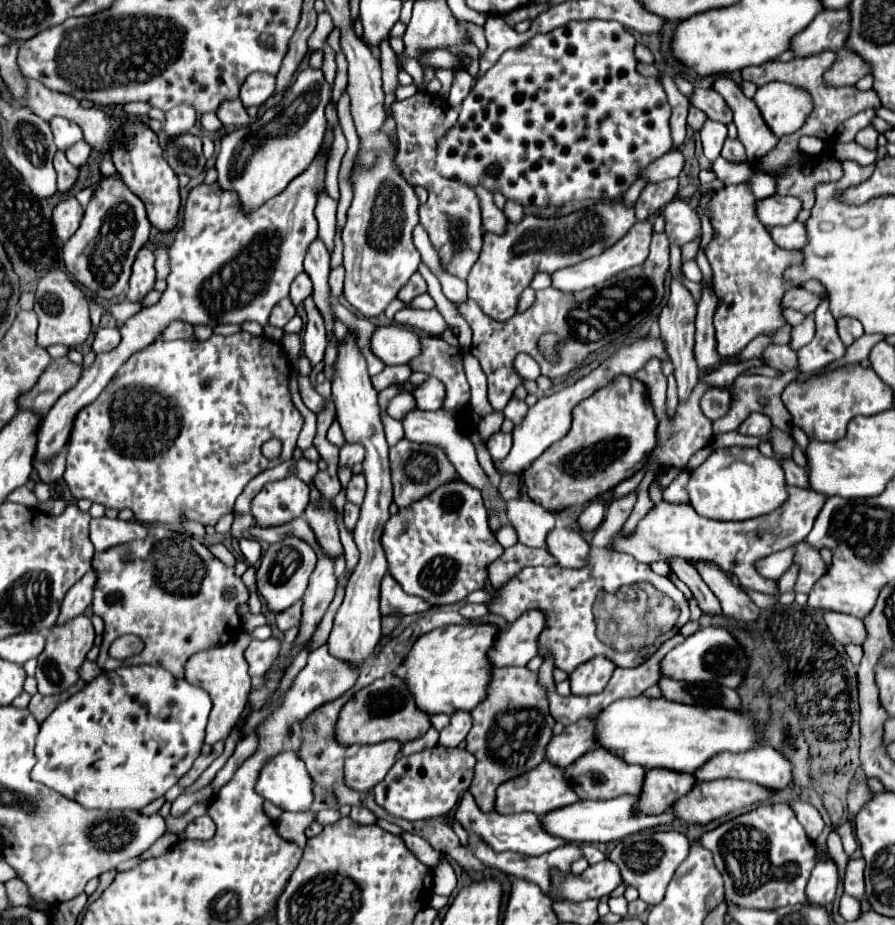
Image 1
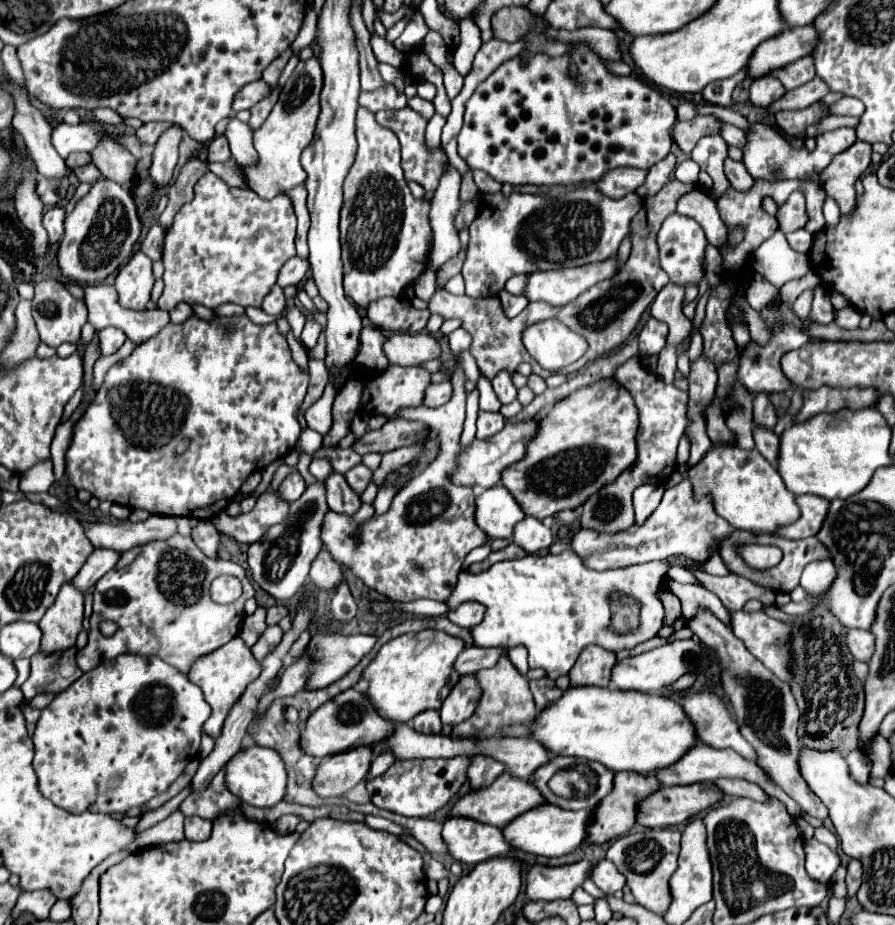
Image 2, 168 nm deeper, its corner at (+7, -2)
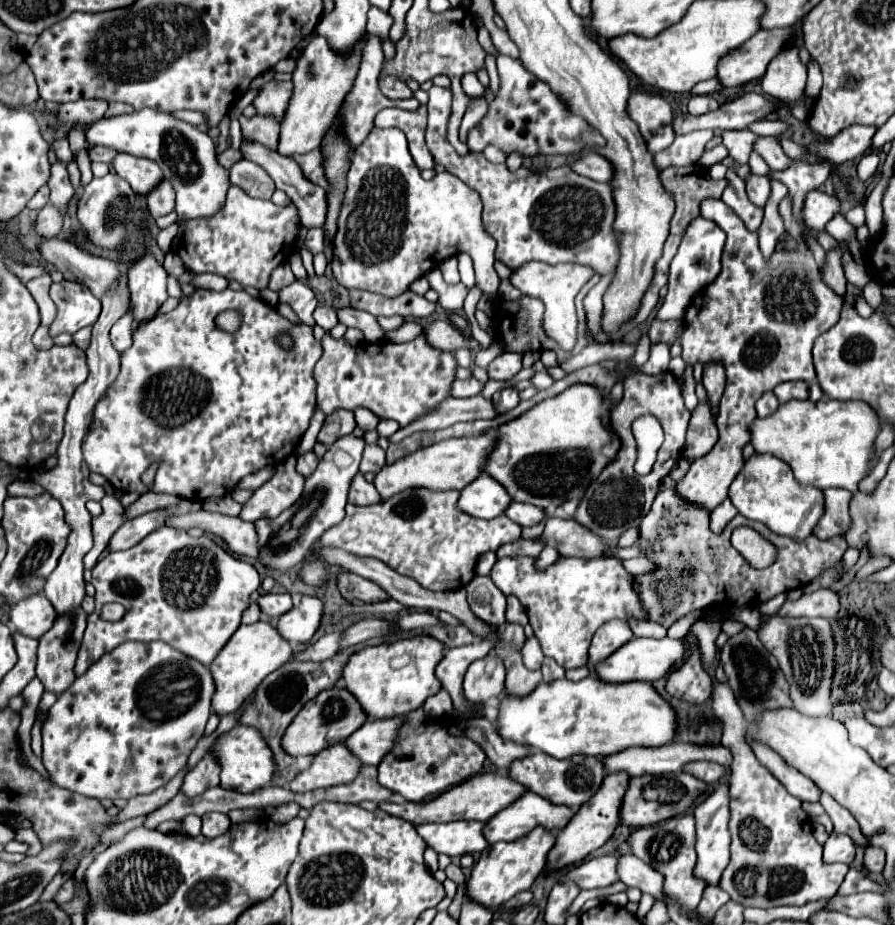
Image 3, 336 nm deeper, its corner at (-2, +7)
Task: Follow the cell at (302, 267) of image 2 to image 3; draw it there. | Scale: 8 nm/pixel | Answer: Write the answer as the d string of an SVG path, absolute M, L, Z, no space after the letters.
M314 227L308 231L306 235L306 247L316 255L324 249L324 229L322 227Z

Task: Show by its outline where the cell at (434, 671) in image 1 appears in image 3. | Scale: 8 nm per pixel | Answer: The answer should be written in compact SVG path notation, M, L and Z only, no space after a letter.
M430 635L398 639L390 645L382 643L376 647L364 647L350 655L340 679L344 681L344 687L356 697L368 719L392 719L412 711L414 707L420 707L426 697L440 691L434 667L442 655L444 645Z

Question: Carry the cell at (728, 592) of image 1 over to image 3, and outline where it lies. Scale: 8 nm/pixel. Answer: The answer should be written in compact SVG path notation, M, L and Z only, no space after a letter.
M772 615L766 625L758 631L764 647L776 657L780 669L790 685L792 707L810 717L826 717L832 711L830 689L836 673L836 641L832 635L832 625L828 619L790 619Z

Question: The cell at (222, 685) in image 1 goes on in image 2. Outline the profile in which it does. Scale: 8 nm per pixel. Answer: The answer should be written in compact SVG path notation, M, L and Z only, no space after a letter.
M235 636L229 644L217 648L211 654L205 654L201 658L197 658L197 662L193 662L191 670L189 670L189 680L193 684L197 684L203 690L203 696L207 700L207 704L211 706L211 716L209 720L203 724L203 732L209 734L211 738L217 738L221 734L223 722L231 710L231 706L235 704L235 700L241 696L241 692L245 690L245 686L249 682L253 682L261 672L261 662L257 662L251 654L251 650L247 648L247 644Z

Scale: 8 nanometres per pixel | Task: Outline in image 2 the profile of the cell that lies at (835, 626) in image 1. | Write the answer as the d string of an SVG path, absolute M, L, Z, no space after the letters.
M845 628L845 642L857 660L869 662L869 656L873 654L873 634L869 630Z

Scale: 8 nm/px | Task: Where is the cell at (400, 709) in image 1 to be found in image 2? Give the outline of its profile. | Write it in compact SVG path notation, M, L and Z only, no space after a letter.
M351 688L337 694L333 700L329 700L329 704L323 704L317 712L313 712L313 716L309 716L305 732L301 734L301 748L305 748L305 752L309 752L311 756L323 758L345 752L349 748L385 742L393 734L395 724L391 720L385 720L363 692Z

